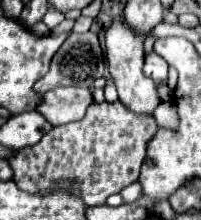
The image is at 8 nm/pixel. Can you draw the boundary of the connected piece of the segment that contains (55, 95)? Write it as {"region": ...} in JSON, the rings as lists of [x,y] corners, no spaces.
{"region":[[[55,88],[41,96],[37,112],[45,116],[51,126],[69,124],[85,116],[87,106],[93,102],[89,88]]]}

